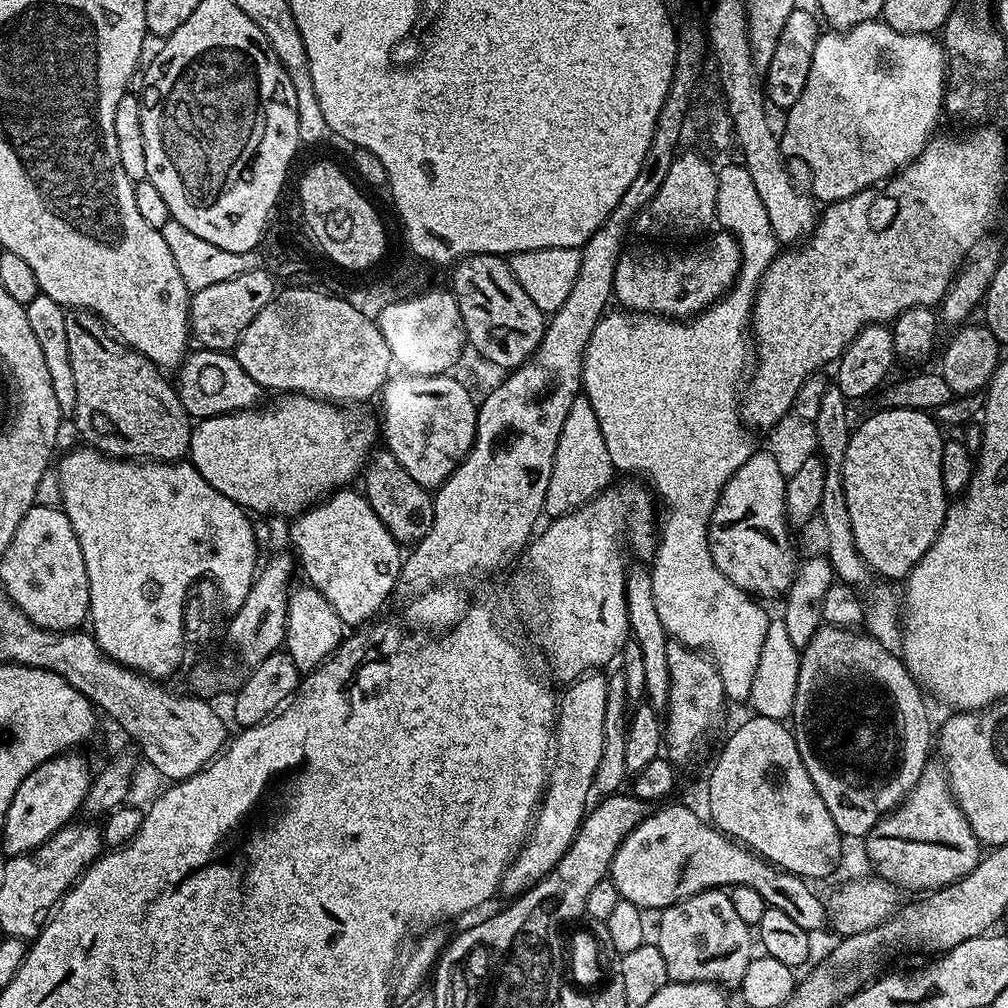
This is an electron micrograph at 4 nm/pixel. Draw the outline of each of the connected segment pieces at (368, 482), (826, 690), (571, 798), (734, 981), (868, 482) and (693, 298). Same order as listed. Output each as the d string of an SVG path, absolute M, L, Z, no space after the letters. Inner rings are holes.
M373 451L362 473L363 480L362 491L365 498L378 518L382 518L386 530L390 530L392 537L399 540L401 545L419 542L428 533L432 525L432 496L429 489L414 482L414 478L410 478L410 474L406 472L406 466L402 466L402 462L398 462L392 452Z
M822 626L799 653L796 669L796 701L792 707L790 729L796 737L798 753L801 755L802 762L805 763L806 770L809 771L810 779L817 787L818 794L822 796L827 810L830 810L830 815L842 837L867 837L869 830L882 817L887 816L893 808L898 808L900 803L916 789L918 778L922 774L926 762L930 759L928 747L931 749L934 744L934 727L927 718L929 705L926 701L924 702L924 699L926 699L925 693L917 684L916 679L908 672L908 667L904 664L903 659L886 650L885 646L882 646L881 642L876 641L867 631L857 630L855 627Z
M593 670L571 681L568 688L558 700L558 715L556 718L556 730L554 733L554 759L550 764L548 783L540 807L537 808L534 823L528 833L528 839L520 847L520 853L512 859L512 865L504 872L500 883L500 892L515 898L521 892L528 891L533 884L537 884L543 876L552 871L552 867L559 862L562 854L571 846L572 839L580 831L580 823L583 822L589 811L588 795L594 792L594 774L598 770L598 761L602 758L602 744L606 738L606 696L608 694L608 676L603 671Z
M710 888L707 892L685 896L663 909L659 916L654 943L666 962L669 981L739 986L754 955L754 932L734 911L727 891Z
M881 407L880 412L868 416L860 425L851 429L846 454L844 455L844 485L846 486L846 506L850 509L850 530L854 530L854 542L858 546L858 554L868 563L869 569L888 580L903 581L912 571L914 566L930 550L934 538L938 538L940 528L944 524L944 515L948 513L949 497L942 486L942 450L944 449L945 437L940 436L941 425L927 411L919 408L886 408Z
M727 230L713 231L704 239L696 242L701 244L696 244L693 248L629 247L621 252L614 274L615 299L621 300L625 309L651 312L654 316L669 318L691 318L709 308L732 289L740 269L740 244ZM708 238L709 240L704 240Z

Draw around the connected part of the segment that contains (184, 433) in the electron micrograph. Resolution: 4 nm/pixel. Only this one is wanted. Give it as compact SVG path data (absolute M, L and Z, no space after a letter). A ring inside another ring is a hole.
M70 308L66 311L66 346L70 346L70 366L74 370L74 390L76 391L76 428L80 431L80 436L85 445L96 449L106 456L115 456L125 460L135 460L137 458L147 458L157 462L180 462L189 455L188 447L192 441L192 429L194 427L193 417L189 416L184 408L184 403L180 401L179 391L167 380L165 373L157 368L152 361L144 357L141 352L134 351L128 347L119 336L115 335L111 328L92 312L87 312L85 308Z

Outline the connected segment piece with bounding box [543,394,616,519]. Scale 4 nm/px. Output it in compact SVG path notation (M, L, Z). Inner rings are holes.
M576 396L559 434L555 450L554 464L551 467L550 486L546 490L543 513L551 519L564 516L588 503L598 493L609 487L615 479L616 471L606 450L605 438L598 426L597 414L588 396Z

